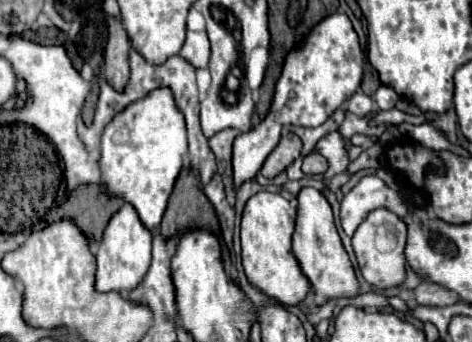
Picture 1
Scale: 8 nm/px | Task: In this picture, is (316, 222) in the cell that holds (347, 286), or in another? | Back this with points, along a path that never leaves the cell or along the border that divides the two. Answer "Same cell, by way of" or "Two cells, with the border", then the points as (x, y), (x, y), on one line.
Same cell, by way of (336, 253)

